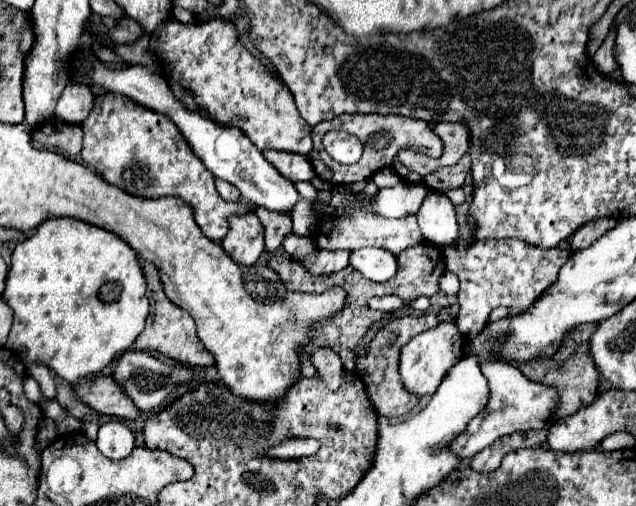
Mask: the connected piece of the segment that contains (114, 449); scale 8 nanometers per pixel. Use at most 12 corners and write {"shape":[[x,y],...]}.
{"shape":[[123,422],[101,424],[97,448],[121,460],[135,446],[135,436]]}

